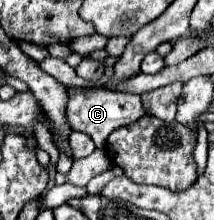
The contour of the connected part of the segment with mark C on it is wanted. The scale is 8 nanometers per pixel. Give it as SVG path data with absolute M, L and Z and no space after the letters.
M96 87L96 91L72 89L72 91L68 91L68 97L70 97L70 101L68 101L66 115L68 115L68 121L70 121L72 129L90 135L98 149L104 149L104 139L108 139L108 135L114 129L130 125L130 123L134 123L134 121L138 121L140 117L146 115L142 97L140 95L132 95L132 93L100 91L100 87Z

